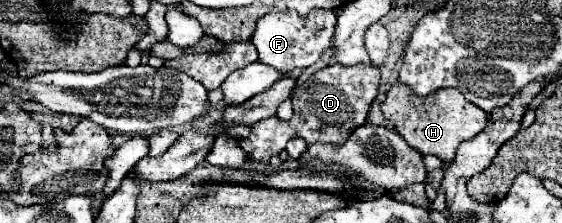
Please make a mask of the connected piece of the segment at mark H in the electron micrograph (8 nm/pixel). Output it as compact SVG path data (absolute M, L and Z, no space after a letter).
M396 84L388 92L380 108L384 118L394 124L398 134L414 150L418 150L424 156L432 154L440 158L444 164L450 164L454 160L456 150L464 140L470 140L476 134L480 134L490 122L488 114L484 114L474 104L470 104L456 88L442 88L420 98L420 96L412 96L412 92L408 92L408 88L404 88L402 84Z

